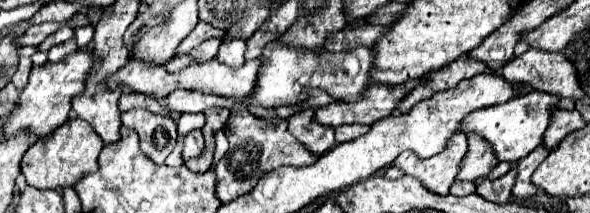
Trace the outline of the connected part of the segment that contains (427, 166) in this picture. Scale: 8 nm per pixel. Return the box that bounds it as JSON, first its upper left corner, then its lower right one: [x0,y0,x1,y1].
[394,132,468,194]

